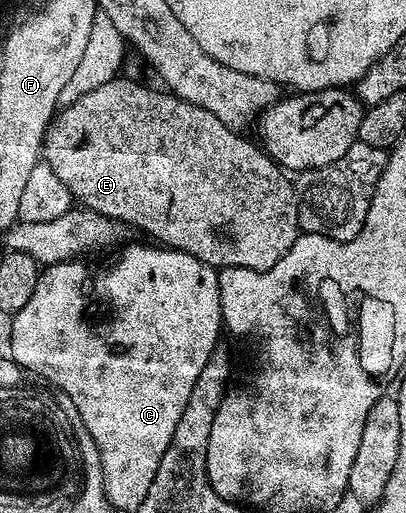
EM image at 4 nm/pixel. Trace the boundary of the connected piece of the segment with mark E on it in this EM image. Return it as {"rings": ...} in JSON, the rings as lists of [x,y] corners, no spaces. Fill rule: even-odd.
{"rings":[[[124,79],[111,80],[98,86],[98,90],[90,90],[90,94],[82,94],[78,102],[61,107],[52,123],[48,125],[48,133],[44,136],[42,160],[52,167],[54,174],[58,174],[58,178],[62,178],[62,183],[65,184],[66,190],[70,190],[73,201],[77,205],[89,208],[92,212],[109,216],[123,225],[133,224],[134,227],[141,228],[150,235],[147,237],[157,245],[176,248],[180,252],[198,258],[198,262],[206,262],[211,268],[217,270],[249,268],[264,272],[270,266],[274,266],[274,262],[278,262],[278,258],[282,258],[282,254],[286,254],[286,250],[290,250],[290,246],[294,246],[296,239],[302,235],[298,218],[300,202],[296,199],[296,185],[289,179],[284,169],[269,158],[259,143],[251,144],[237,129],[228,128],[222,122],[218,122],[218,118],[214,118],[210,110],[202,110],[202,106],[194,106],[167,90],[155,92],[154,89],[147,88],[136,80]]]}

